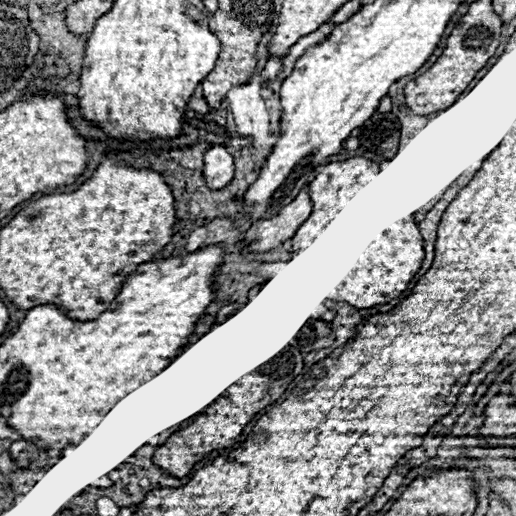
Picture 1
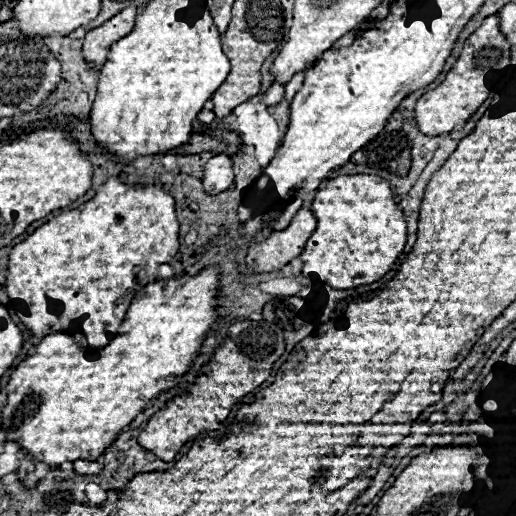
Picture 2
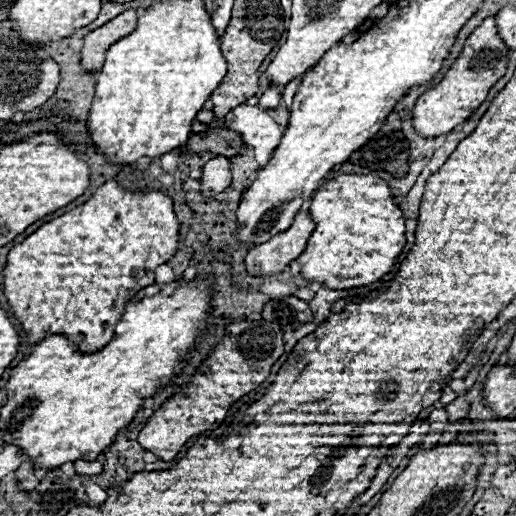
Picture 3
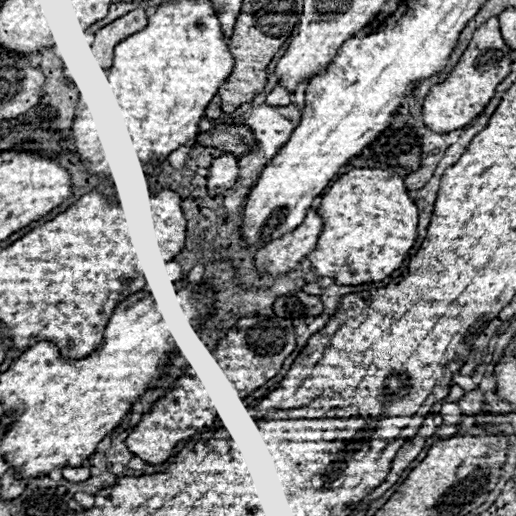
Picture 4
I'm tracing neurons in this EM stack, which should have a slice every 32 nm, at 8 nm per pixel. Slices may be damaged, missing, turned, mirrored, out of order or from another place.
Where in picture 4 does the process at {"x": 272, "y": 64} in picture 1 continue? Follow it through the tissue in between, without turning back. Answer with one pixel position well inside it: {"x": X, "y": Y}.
{"x": 280, "y": 96}

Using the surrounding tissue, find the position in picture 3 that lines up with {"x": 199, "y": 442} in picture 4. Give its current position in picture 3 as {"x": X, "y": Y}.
{"x": 210, "y": 437}

